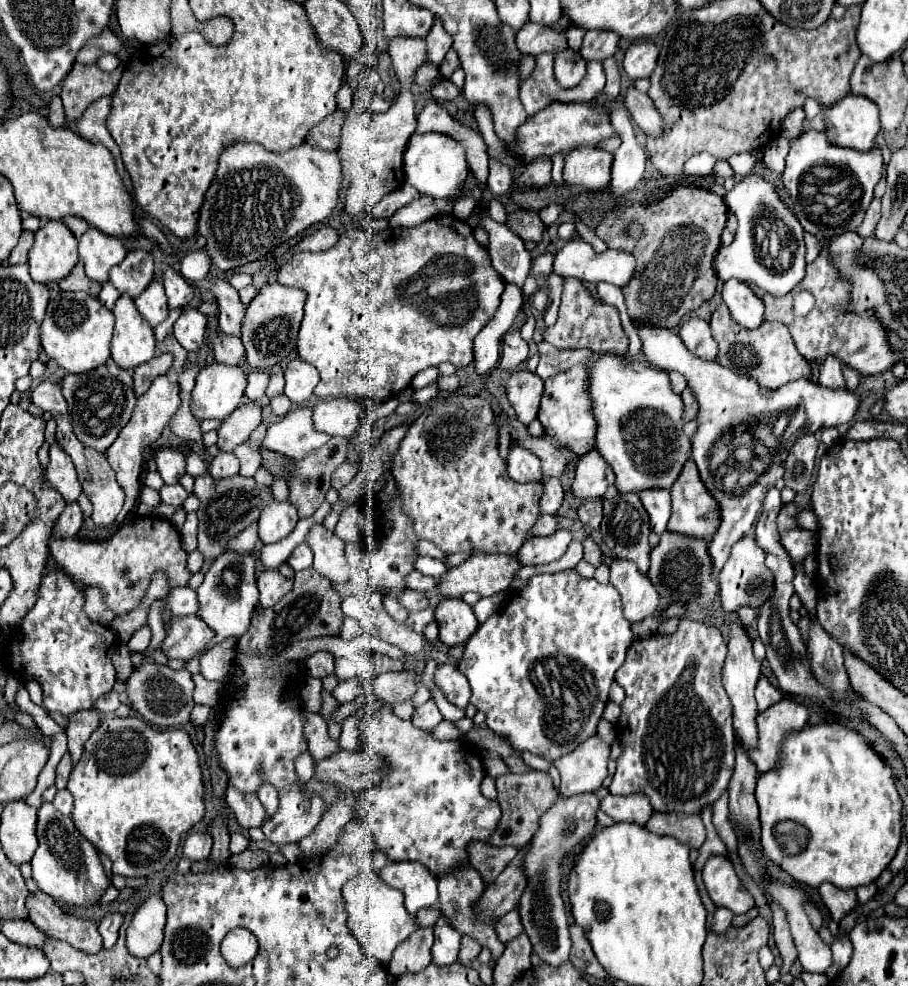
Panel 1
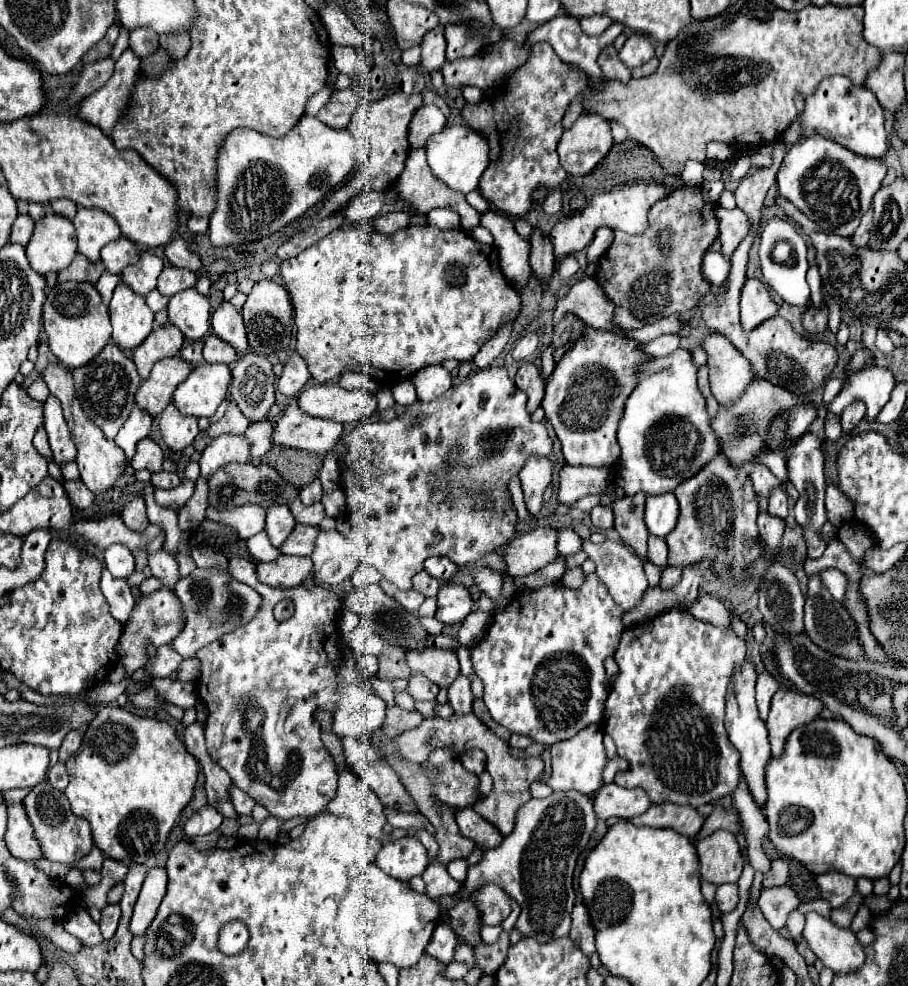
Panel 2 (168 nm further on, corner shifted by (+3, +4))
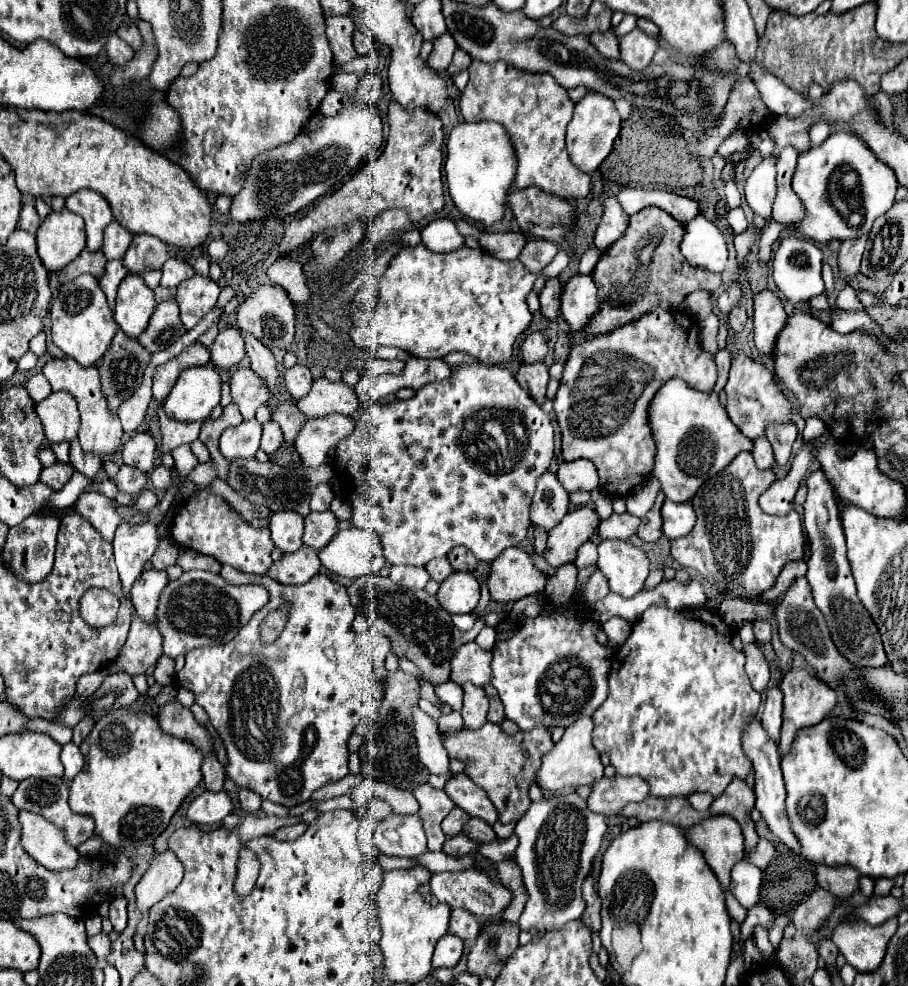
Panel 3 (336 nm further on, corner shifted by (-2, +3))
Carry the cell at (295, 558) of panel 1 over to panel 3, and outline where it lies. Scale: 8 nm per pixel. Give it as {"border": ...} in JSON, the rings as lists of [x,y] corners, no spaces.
{"border":[[[310,512],[304,518],[304,544],[322,550],[338,532],[338,518],[330,512]]]}

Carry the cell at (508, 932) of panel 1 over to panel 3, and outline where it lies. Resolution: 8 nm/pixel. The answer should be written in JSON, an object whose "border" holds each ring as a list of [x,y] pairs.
{"border":[[[466,868],[466,870],[458,870],[458,872],[438,872],[430,876],[430,888],[436,894],[436,898],[442,904],[448,904],[450,908],[464,908],[472,914],[476,914],[478,918],[488,918],[498,914],[502,908],[506,908],[512,900],[510,890],[506,890],[500,884],[494,884],[488,874],[480,872],[478,868]]]}

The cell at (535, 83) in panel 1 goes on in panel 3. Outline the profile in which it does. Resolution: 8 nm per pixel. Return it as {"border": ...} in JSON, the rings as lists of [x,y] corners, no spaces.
{"border":[[[474,60],[468,70],[470,80],[462,90],[460,112],[466,122],[494,120],[504,124],[518,150],[518,174],[514,186],[538,186],[570,200],[584,198],[590,192],[592,174],[580,172],[566,152],[566,124],[571,120],[575,106],[575,102],[568,98],[566,88],[562,88],[550,74],[524,72],[506,62],[484,64]]]}

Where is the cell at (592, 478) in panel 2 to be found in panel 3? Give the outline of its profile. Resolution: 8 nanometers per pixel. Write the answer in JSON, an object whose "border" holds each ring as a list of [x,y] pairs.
{"border":[[[584,458],[572,460],[572,462],[562,462],[556,476],[568,492],[578,492],[578,490],[592,492],[598,488],[596,466]]]}

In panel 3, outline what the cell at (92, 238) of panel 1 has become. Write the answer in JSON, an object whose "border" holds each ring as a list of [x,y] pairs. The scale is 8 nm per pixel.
{"border":[[[76,192],[66,198],[66,208],[74,214],[80,214],[86,224],[86,248],[96,252],[102,248],[104,228],[114,220],[112,210],[104,204],[104,198],[96,192]]]}

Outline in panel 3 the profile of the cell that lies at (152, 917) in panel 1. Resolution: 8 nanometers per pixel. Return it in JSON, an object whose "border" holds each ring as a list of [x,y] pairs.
{"border":[[[166,850],[162,854],[156,854],[144,878],[136,886],[138,908],[142,912],[148,912],[156,902],[160,902],[166,894],[170,894],[180,884],[182,876],[184,876],[184,868],[178,856],[174,856],[174,852]]]}

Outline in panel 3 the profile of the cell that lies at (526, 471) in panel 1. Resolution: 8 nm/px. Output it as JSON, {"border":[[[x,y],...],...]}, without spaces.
{"border":[[[552,472],[538,478],[538,488],[530,506],[530,520],[534,526],[552,530],[570,510],[570,492],[558,482]]]}

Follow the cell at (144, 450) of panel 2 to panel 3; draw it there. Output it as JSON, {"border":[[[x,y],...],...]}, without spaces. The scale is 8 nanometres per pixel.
{"border":[[[136,432],[122,446],[124,464],[136,466],[142,472],[150,472],[154,468],[154,450],[156,442],[148,432]]]}

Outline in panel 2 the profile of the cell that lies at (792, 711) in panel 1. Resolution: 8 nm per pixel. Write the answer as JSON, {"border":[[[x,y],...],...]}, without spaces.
{"border":[[[781,687],[771,701],[771,711],[767,717],[767,731],[771,743],[771,757],[779,757],[785,749],[785,741],[797,727],[817,719],[823,703],[811,695]]]}

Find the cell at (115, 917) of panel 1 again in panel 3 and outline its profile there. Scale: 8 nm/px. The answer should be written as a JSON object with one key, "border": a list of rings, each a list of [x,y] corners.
{"border":[[[116,896],[110,904],[110,922],[114,926],[114,930],[122,932],[126,928],[126,922],[128,922],[128,916],[126,916],[126,898],[124,896]]]}

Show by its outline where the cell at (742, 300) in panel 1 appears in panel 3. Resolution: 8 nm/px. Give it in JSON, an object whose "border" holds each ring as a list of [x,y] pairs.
{"border":[[[764,290],[754,298],[754,342],[762,356],[772,358],[776,348],[776,336],[782,332],[788,314],[780,302],[780,298]]]}

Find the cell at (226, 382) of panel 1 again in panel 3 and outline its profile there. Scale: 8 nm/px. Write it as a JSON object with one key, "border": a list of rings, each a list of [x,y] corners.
{"border":[[[212,364],[184,370],[164,400],[164,412],[180,422],[202,422],[220,402],[220,374]]]}

